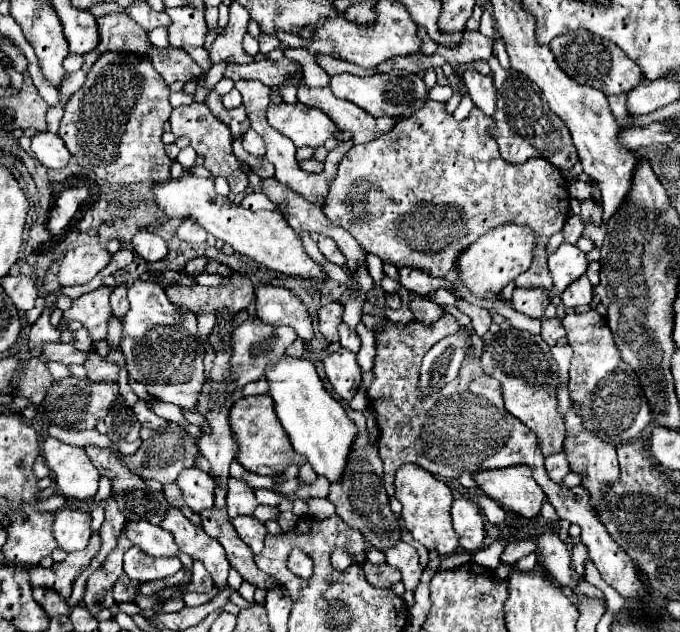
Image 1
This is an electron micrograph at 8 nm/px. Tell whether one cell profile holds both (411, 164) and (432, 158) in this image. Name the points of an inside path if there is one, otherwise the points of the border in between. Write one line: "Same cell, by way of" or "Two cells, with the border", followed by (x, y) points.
Same cell, by way of (417, 168)

